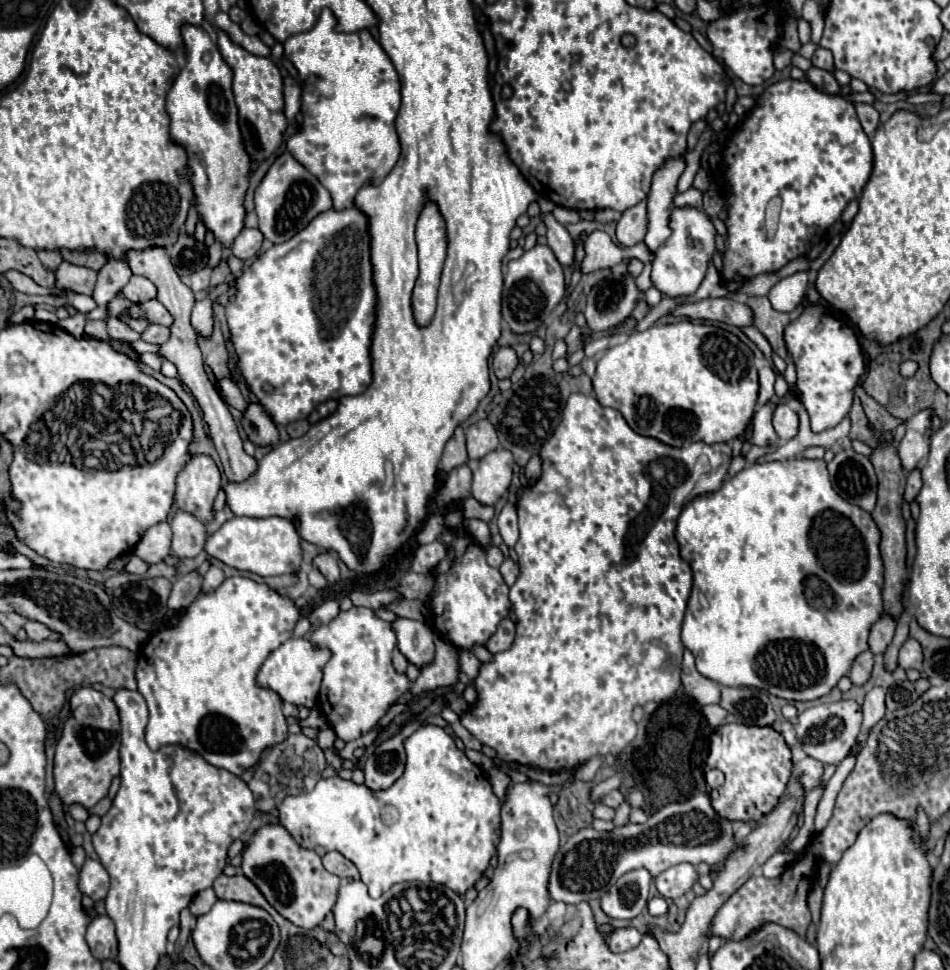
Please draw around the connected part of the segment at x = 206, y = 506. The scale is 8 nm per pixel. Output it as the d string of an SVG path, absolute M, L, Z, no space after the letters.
M195 455L187 467L177 475L175 505L181 511L195 515L201 523L209 525L215 519L213 501L221 487L219 469L211 457Z

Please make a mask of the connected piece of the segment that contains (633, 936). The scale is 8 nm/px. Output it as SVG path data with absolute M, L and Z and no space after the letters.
M619 927L613 931L613 935L609 937L609 949L613 953L621 953L621 951L629 951L633 947L637 947L641 941L641 933L635 927Z

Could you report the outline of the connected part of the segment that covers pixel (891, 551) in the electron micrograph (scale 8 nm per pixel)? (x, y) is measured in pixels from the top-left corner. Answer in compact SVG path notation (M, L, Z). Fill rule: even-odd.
M891 441L881 443L879 449L873 451L871 463L875 467L877 479L879 479L879 493L877 493L877 507L871 513L879 531L881 531L881 557L885 565L885 587L883 587L883 601L885 601L885 613L891 613L895 619L899 619L899 613L903 611L901 607L901 591L903 583L907 579L907 569L905 569L905 521L901 517L901 503L903 503L903 489L905 489L905 471L901 469L899 457Z

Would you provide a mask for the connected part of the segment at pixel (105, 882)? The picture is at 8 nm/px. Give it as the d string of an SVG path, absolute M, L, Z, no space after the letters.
M85 859L81 871L79 871L79 891L93 901L101 901L107 895L109 889L109 875L103 869L103 865L95 859Z

